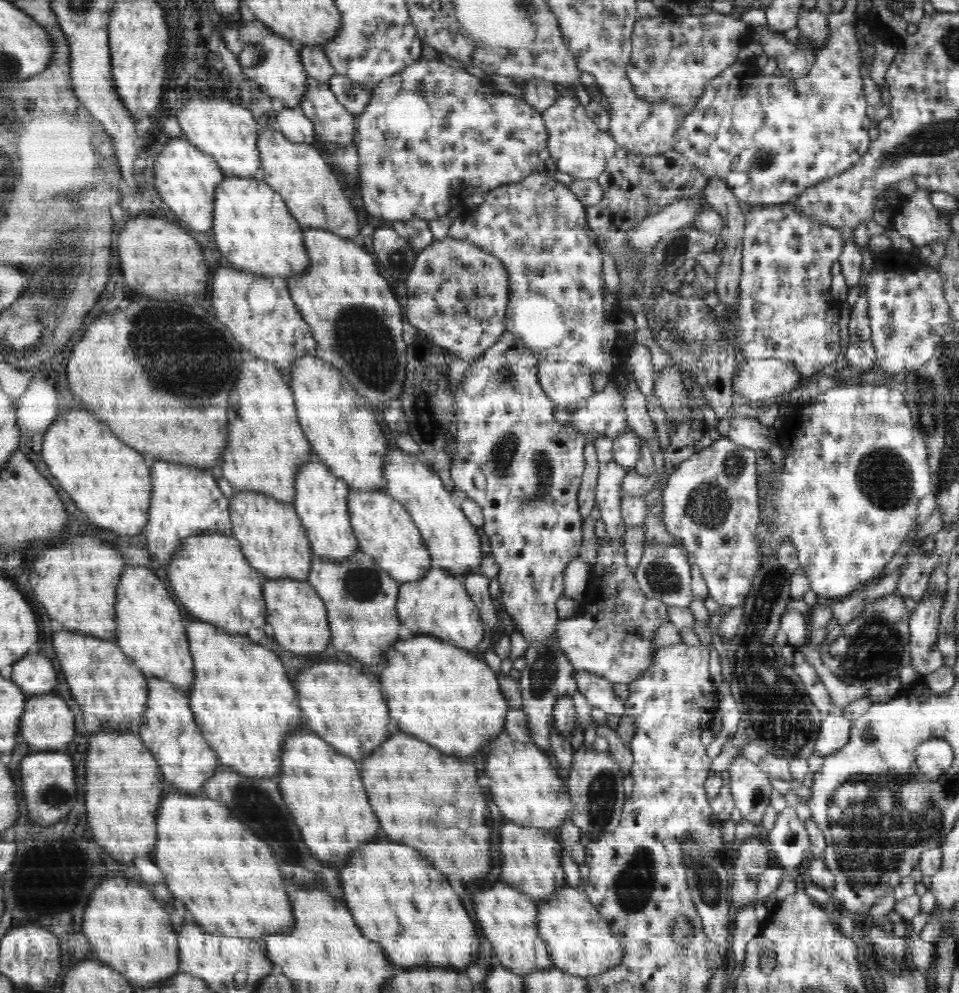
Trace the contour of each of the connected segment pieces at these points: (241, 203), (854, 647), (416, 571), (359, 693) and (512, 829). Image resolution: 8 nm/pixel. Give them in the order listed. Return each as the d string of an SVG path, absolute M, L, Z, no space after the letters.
M224 177L214 189L213 228L215 246L234 269L250 272L257 278L296 278L310 270L310 256L303 241L303 228L292 218L281 194L261 177Z
M894 592L877 598L866 603L862 612L843 628L841 635L850 640L850 646L842 648L840 644L842 640L838 640L832 646L830 656L838 656L838 658L842 656L842 660L828 660L828 656L822 657L821 660L832 674L846 684L853 686L888 684L890 680L899 678L902 668L911 664L909 620L910 611L900 594Z
M349 489L349 515L354 535L359 544L359 550L369 554L378 566L382 567L395 581L399 583L416 582L430 570L430 551L426 549L426 541L420 535L413 518L406 507L384 490L354 490Z
M332 660L332 662L318 662L318 664L312 664L310 668L304 668L296 676L293 684L297 692L305 729L318 734L339 754L348 756L356 762L366 760L373 750L382 746L382 742L386 742L394 731L386 699L382 695L382 690L380 690L380 682L372 674L360 674L352 666Z
M504 819L500 824L498 836L500 836L498 854L502 862L501 882L527 894L537 903L545 901L553 892L568 886L562 871L561 852L564 845L560 840L553 838L544 829L523 827L508 819Z

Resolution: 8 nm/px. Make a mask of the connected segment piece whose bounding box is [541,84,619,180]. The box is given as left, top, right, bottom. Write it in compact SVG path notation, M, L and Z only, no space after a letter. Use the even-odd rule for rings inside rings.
M555 85L557 87L555 103L541 112L547 130L547 147L550 157L556 163L558 172L566 172L580 180L597 179L605 169L608 159L619 146L609 131L601 131L586 115L584 105L574 95L573 88Z

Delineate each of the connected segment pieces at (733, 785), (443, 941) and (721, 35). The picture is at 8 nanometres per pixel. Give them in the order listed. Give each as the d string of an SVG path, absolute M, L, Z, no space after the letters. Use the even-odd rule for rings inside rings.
M736 757L729 772L729 787L736 810L740 811L742 819L760 823L770 805L770 776L744 757Z
M378 840L366 846L360 846L346 866L339 870L339 882L344 892L346 906L353 914L355 925L370 940L382 946L384 954L391 964L406 968L446 966L446 969L465 972L466 966L477 959L480 938L476 935L475 921L468 914L461 898L452 891L446 876L442 875L430 862L404 844Z
M711 11L703 15L685 15L680 20L668 20L662 15L640 17L633 26L630 38L632 53L631 60L626 66L626 74L634 93L646 102L657 103L666 101L675 105L686 106L696 104L698 98L704 94L704 86L717 77L722 70L726 70L738 61L738 54L744 47L748 24L741 19L733 18L730 14Z

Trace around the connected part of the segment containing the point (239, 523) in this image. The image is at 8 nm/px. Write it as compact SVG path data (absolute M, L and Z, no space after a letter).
M239 491L230 498L232 533L250 563L264 579L289 577L304 581L311 570L312 549L293 503L284 503L262 493Z

